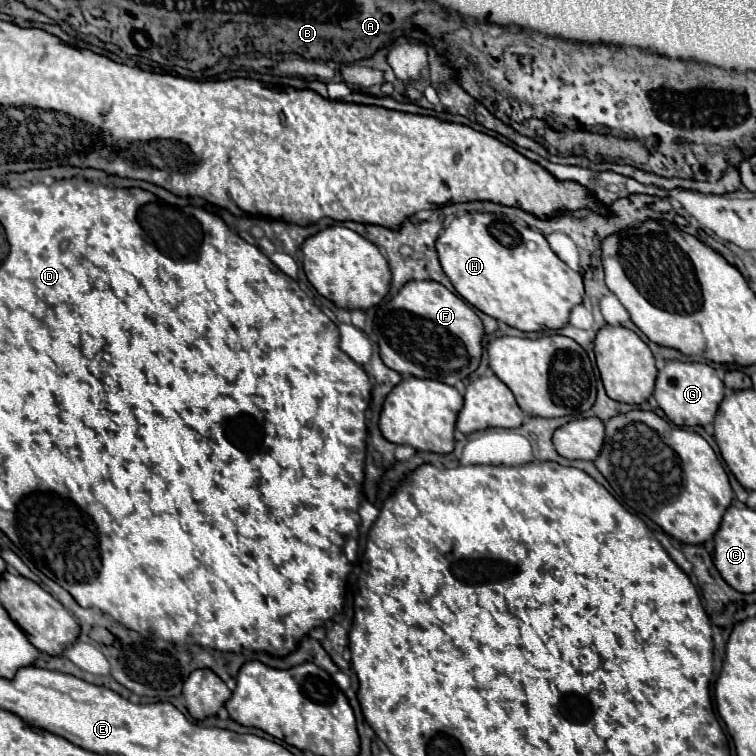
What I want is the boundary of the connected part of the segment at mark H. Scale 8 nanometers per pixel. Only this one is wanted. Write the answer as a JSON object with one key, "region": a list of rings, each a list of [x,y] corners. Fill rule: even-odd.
{"region":[[[464,214],[462,218],[454,218],[446,230],[436,240],[436,250],[440,264],[450,278],[456,292],[474,308],[482,310],[484,314],[518,328],[520,332],[544,332],[544,330],[560,330],[568,324],[568,316],[574,306],[582,304],[584,298],[584,284],[582,276],[574,270],[568,270],[560,258],[550,250],[546,238],[518,222],[508,220],[506,216],[492,216],[492,214]],[[534,240],[536,250],[528,250],[526,242]]]}

